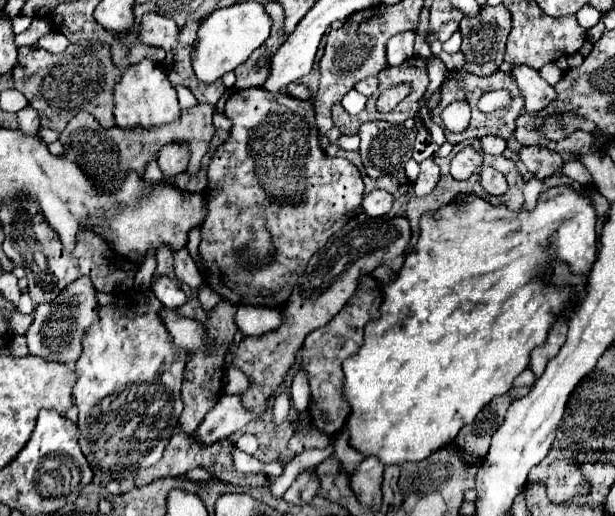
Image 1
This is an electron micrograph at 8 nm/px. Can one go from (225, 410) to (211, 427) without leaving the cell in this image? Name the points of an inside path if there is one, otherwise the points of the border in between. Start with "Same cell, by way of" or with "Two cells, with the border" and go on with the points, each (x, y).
Same cell, by way of (216, 417)

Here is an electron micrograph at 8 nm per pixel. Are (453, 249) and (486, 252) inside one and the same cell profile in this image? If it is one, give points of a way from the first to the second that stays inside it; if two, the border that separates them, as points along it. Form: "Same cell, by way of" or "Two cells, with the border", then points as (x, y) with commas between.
Same cell, by way of (456, 256)

